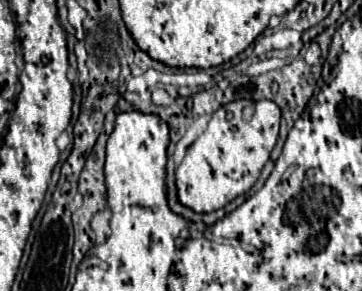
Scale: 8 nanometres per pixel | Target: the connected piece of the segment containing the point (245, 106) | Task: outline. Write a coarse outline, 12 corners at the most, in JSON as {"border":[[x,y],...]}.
{"border":[[268,99],[222,105],[176,169],[196,213],[246,193],[278,139]]}

